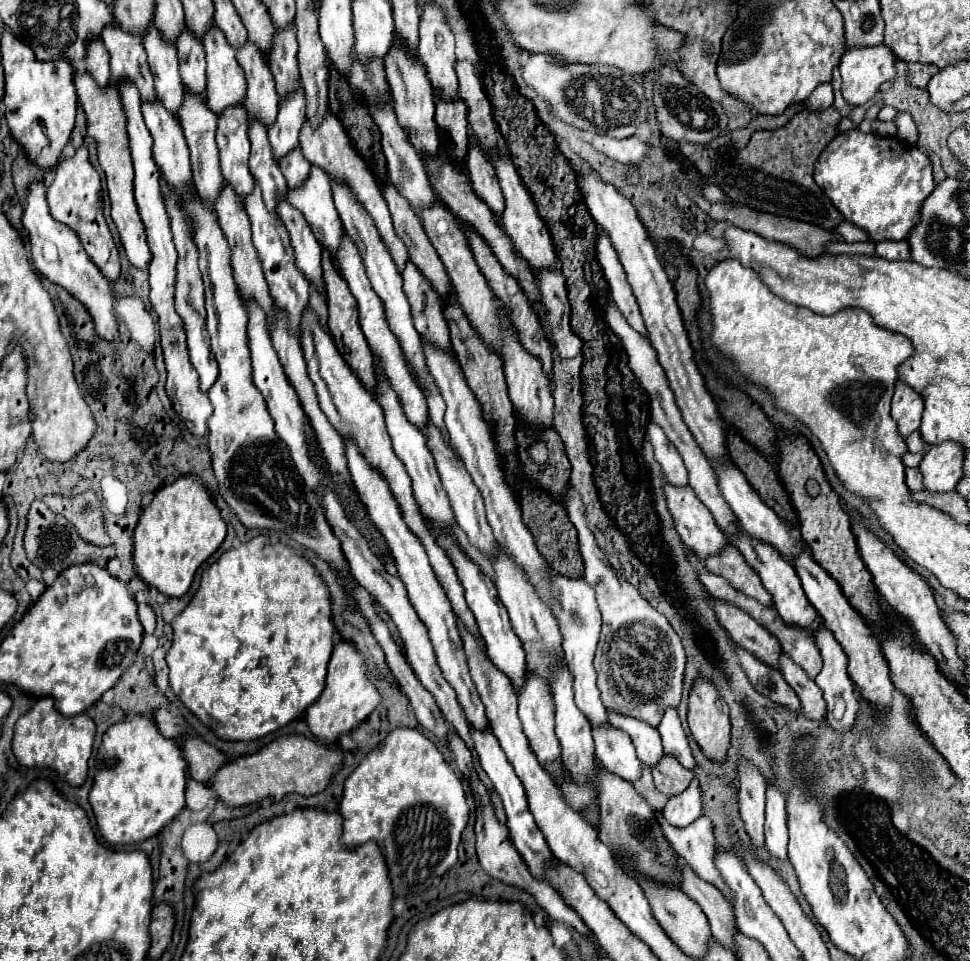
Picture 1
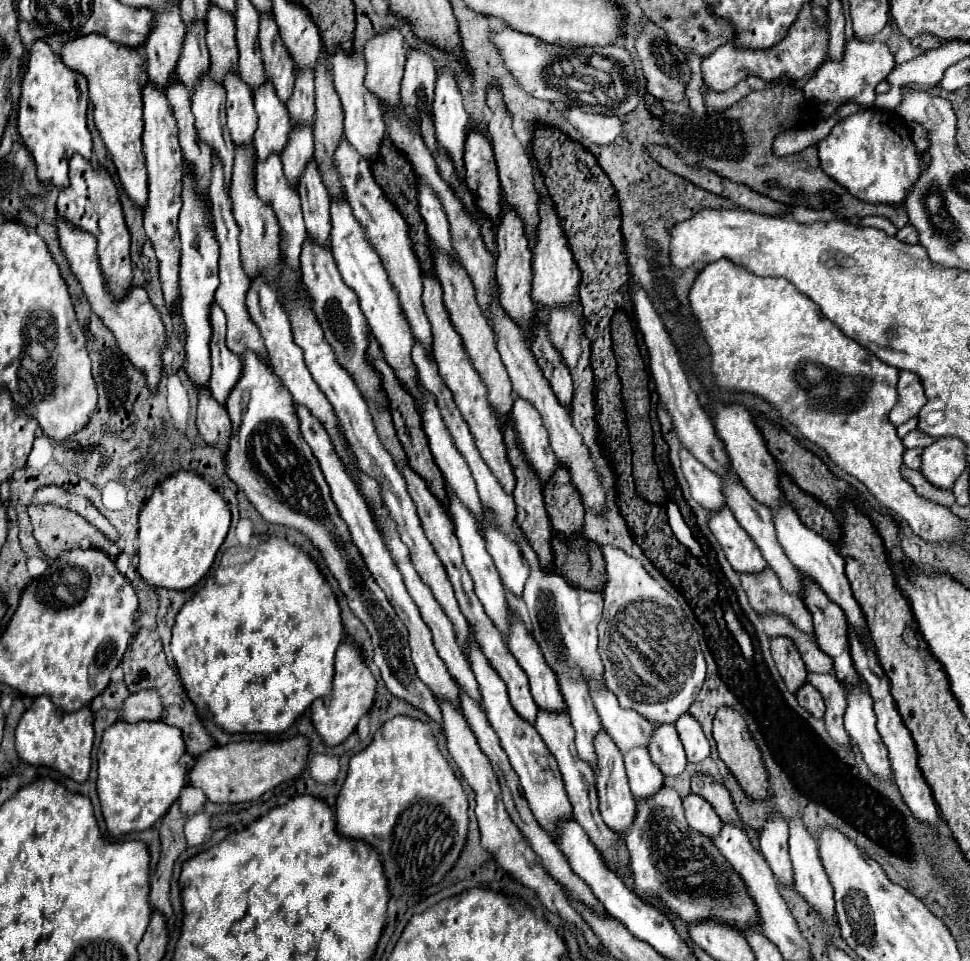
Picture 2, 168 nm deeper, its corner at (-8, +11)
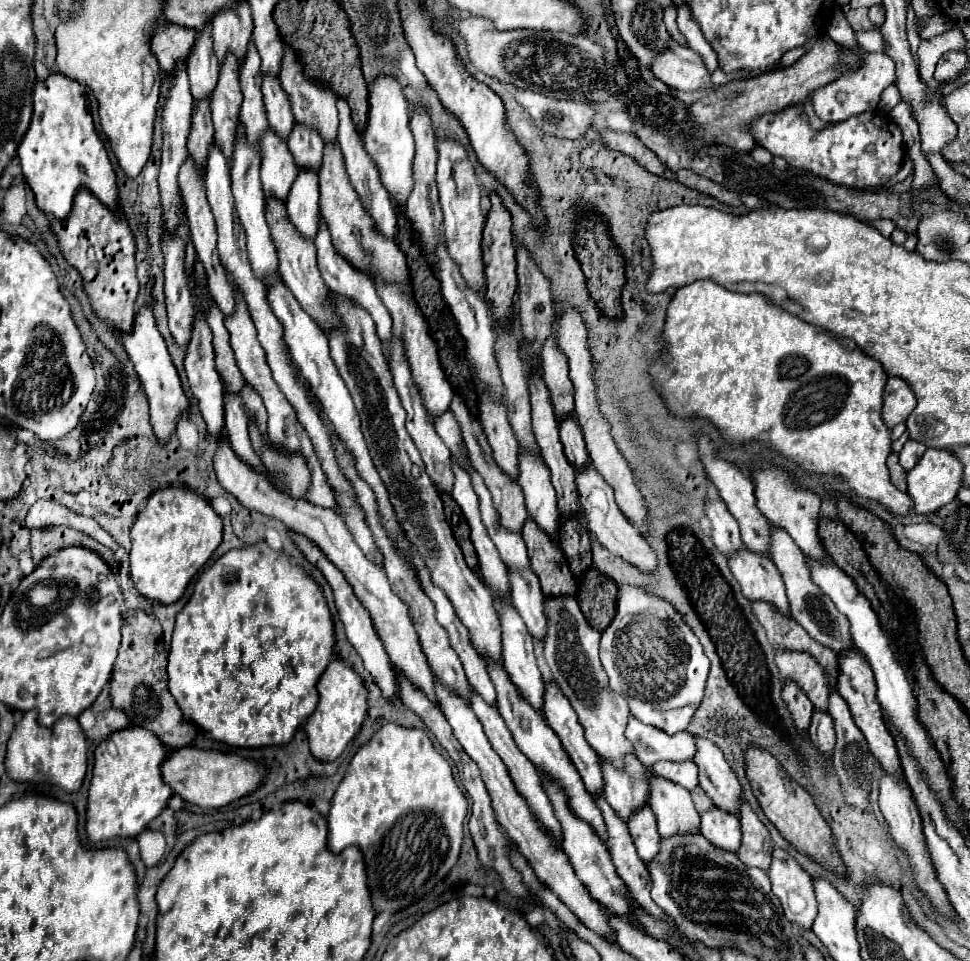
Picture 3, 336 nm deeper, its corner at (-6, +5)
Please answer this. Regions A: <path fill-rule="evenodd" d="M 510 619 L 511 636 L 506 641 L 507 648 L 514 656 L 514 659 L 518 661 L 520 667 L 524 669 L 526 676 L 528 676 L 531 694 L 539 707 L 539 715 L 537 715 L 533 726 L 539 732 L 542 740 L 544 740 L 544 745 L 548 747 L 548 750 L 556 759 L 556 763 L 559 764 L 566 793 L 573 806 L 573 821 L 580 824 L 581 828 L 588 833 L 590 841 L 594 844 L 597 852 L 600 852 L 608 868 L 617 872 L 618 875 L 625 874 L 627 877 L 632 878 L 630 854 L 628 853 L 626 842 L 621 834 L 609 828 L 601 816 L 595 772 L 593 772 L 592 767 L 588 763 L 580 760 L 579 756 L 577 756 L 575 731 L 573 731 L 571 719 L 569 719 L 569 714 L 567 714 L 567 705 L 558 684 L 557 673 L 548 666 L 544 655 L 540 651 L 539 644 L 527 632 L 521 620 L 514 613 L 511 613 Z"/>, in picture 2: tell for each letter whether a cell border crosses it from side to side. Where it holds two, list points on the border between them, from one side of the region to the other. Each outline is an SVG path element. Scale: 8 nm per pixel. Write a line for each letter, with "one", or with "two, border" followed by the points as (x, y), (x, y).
A: two, border (539, 709), (553, 711), (566, 712)

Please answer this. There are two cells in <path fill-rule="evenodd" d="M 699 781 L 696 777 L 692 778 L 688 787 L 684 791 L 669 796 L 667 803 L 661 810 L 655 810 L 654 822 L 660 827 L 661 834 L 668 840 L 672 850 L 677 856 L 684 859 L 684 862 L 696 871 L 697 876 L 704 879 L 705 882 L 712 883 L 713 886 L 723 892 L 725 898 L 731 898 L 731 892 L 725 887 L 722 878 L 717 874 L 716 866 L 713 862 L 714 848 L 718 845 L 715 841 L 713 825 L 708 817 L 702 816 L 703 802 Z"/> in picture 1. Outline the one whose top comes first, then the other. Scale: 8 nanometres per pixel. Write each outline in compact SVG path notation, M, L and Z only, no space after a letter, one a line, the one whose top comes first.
M692 778L684 791L669 796L661 813L666 821L674 827L687 827L702 816L703 802L699 781Z
M656 809L653 814L654 822L660 827L661 834L664 834L677 856L684 859L696 871L697 876L721 890L725 898L731 898L731 892L717 874L713 862L714 848L718 845L711 820L701 816L687 827L674 827L664 819L661 810Z

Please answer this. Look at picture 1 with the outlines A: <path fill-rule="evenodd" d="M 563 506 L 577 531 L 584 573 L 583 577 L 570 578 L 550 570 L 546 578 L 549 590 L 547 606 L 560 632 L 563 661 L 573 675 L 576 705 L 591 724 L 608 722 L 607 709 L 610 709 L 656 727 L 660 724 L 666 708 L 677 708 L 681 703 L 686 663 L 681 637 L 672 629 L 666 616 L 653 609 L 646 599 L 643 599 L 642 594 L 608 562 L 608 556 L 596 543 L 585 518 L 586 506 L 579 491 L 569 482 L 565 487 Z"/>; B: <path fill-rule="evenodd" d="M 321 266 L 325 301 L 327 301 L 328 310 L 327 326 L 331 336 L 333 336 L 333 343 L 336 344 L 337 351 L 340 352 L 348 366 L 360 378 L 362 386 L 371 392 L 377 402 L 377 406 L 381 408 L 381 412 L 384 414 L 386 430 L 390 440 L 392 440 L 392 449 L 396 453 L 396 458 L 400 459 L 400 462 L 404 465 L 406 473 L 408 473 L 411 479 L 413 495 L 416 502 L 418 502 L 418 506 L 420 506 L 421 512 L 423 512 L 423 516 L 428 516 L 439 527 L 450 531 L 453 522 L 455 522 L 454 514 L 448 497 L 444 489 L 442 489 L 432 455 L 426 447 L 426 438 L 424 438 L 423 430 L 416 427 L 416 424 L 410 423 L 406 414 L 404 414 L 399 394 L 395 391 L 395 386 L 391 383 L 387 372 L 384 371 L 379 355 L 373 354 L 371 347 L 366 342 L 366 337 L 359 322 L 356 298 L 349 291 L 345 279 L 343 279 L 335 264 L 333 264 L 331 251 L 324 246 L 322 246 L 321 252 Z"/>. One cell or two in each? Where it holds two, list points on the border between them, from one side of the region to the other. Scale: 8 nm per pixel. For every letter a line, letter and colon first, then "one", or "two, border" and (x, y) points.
A: two, border (583, 577), (594, 593), (600, 614), (600, 632), (593, 666), (600, 698), (607, 708)
B: two, border (373, 354), (373, 383), (371, 391)

